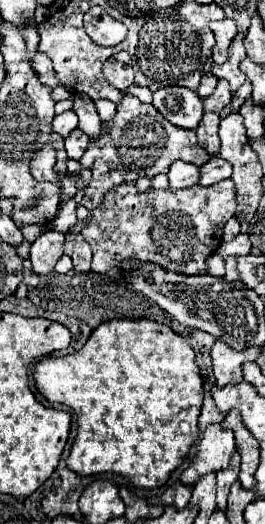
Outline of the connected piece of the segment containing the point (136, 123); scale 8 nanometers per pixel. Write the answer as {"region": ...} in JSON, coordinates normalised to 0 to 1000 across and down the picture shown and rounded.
{"region":[[[472,181],[442,200],[434,223],[404,235],[381,235],[374,265],[336,273],[313,303],[298,307],[351,334],[336,357],[321,361],[306,391],[343,403],[389,384],[389,372],[411,361],[479,345],[517,345],[525,338],[585,338],[600,330],[630,330],[638,311],[668,303],[758,319],[796,300],[766,281],[751,281],[736,250],[645,239],[638,231],[608,227],[600,212],[577,200],[532,197],[502,181]]]}

